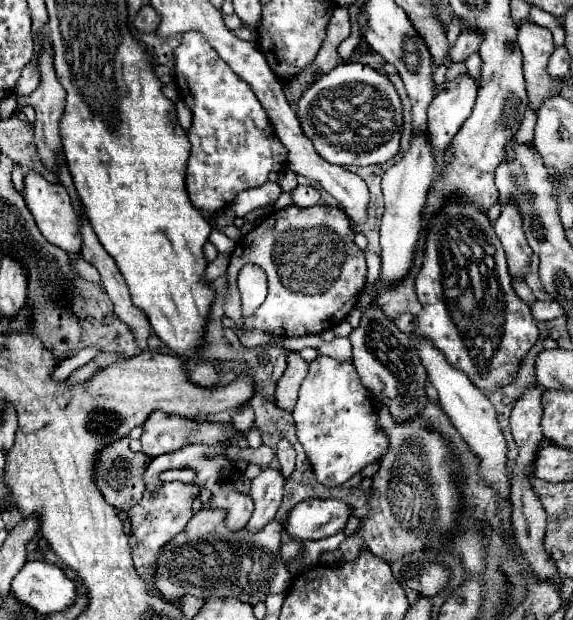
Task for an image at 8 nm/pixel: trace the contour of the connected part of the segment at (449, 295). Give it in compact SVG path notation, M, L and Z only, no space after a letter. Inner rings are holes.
M452 202L432 218L424 264L416 276L416 294L422 304L422 312L416 316L420 336L436 344L436 348L444 352L444 358L454 368L460 368L472 384L476 384L476 388L482 392L494 392L514 380L518 364L536 344L538 328L532 320L530 306L516 296L510 284L504 248L494 232L494 226L476 206ZM470 268L476 270L476 276L470 276Z

